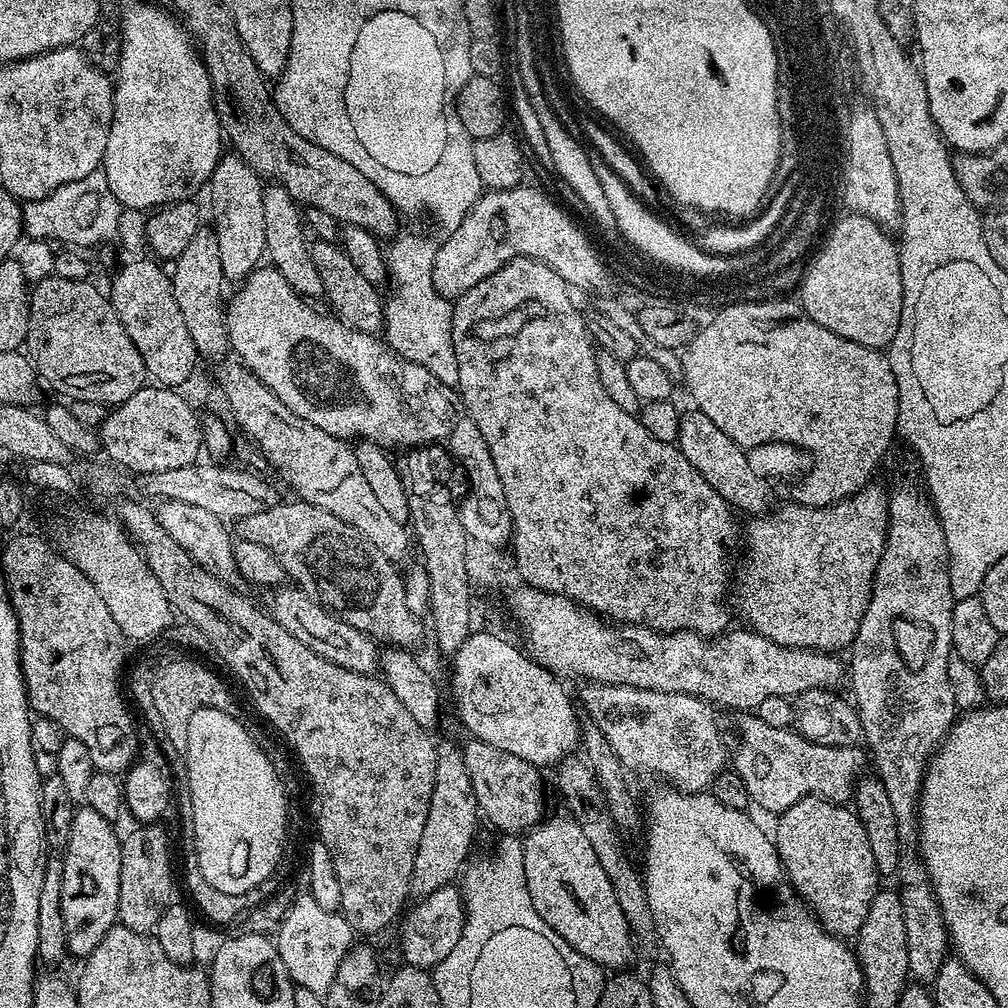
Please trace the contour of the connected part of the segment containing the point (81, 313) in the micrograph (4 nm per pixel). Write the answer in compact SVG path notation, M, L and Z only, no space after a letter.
M47 276L44 280L35 281L28 305L30 326L23 347L39 379L43 382L45 380L54 391L69 396L72 402L81 400L117 406L145 387L146 373L142 354L138 354L138 346L130 342L130 334L126 334L126 326L122 326L111 299L105 293L103 296L92 282Z

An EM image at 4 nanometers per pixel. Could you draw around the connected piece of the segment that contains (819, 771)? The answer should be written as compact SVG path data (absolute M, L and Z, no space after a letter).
M760 714L741 715L744 717L736 724L740 731L740 745L734 748L734 770L740 775L742 782L746 782L748 798L753 805L757 804L764 812L779 814L807 796L821 796L823 800L832 800L835 804L843 805L853 799L856 781L865 771L864 760L866 764L865 753L860 753L859 747L839 748L837 744L810 742L799 731L791 727L779 728L776 724L767 724L762 717L756 715Z

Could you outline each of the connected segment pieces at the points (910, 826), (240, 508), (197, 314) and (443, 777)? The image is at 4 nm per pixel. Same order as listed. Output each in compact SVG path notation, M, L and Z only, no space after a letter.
M904 476L888 492L888 535L884 538L882 558L876 567L866 614L850 645L850 684L852 680L851 699L854 701L856 715L860 717L863 743L868 743L867 751L870 753L871 763L872 760L876 763L875 775L882 786L886 786L886 795L890 797L894 818L898 818L902 853L898 891L902 914L906 918L908 974L913 981L928 986L935 981L942 962L949 955L950 941L940 903L928 881L924 861L918 855L920 787L924 781L924 772L928 769L928 761L943 742L944 735L956 723L958 711L956 712L956 692L952 689L952 676L948 673L948 659L951 661L954 656L950 634L954 601L948 573L948 547L936 509L932 507L931 499L921 481L917 477L916 480L912 476Z
M197 462L175 470L145 472L140 477L140 486L145 499L174 500L186 502L187 505L210 510L216 516L226 516L235 522L243 516L258 514L272 508L278 502L276 492L260 476L247 472L244 468L228 468L216 462Z
M197 227L194 238L182 250L180 257L174 261L173 272L170 272L170 283L174 302L182 310L184 320L188 324L188 334L197 353L205 352L208 356L216 356L223 348L229 347L228 330L224 327L225 309L220 308L220 286L226 282L226 274L222 270L222 258L218 254L218 242L215 231L211 227Z
M441 743L436 754L434 786L430 794L430 810L426 818L426 827L422 830L422 839L418 841L418 854L414 854L414 870L410 882L410 893L413 897L423 898L434 894L434 890L449 887L455 881L452 879L456 875L456 879L461 875L462 869L469 863L468 855L471 854L472 843L476 840L476 816L478 820L476 795L474 786L470 784L470 774L466 772L463 747L459 743L444 745Z

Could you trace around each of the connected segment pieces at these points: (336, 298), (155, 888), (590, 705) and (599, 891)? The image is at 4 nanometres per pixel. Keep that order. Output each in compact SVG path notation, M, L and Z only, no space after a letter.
M316 238L311 241L311 245L314 266L318 266L318 275L322 278L323 299L328 300L327 307L331 309L336 319L350 328L357 328L359 332L379 333L384 327L385 301L382 295L380 296L381 289L366 282L362 270L358 270L358 266L354 266L354 262L348 260L339 243Z
M160 824L141 825L140 829L125 835L121 841L118 920L136 933L151 933L173 899L172 852L168 834L162 827Z
M588 682L583 685L584 689L581 690L580 692L580 700L579 703L582 705L584 703L584 708L586 711L588 711L589 716L587 716L590 720L591 723L594 723L598 726L600 730L602 730L602 734L606 734L606 742L610 742L610 746L614 750L614 754L618 754L618 758L621 760L621 762L624 763L625 769L629 773L635 774L635 772L641 772L642 775L644 776L661 776L662 779L665 780L666 783L665 785L671 786L673 789L679 790L681 792L702 792L705 791L711 785L712 779L717 776L718 773L725 771L726 765L724 764L727 762L729 763L730 760L730 748L727 748L726 745L724 745L724 732L722 729L720 729L720 716L721 713L718 711L717 705L714 704L709 704L708 701L704 700L700 696L691 696L690 694L682 694L681 692L663 692L662 690L642 690L638 686L626 686L625 684L598 684L595 682Z
M571 814L563 815L549 815L543 822L523 833L524 873L530 902L534 902L538 918L542 918L542 922L546 922L550 930L554 930L570 946L574 946L578 954L593 960L604 970L627 969L632 960L632 944L634 945L632 928L626 922L626 914L622 914L622 906L618 906L614 886L610 886L610 878L606 878L606 870L602 870L602 862L598 862L598 854L594 854L582 826L578 826Z

